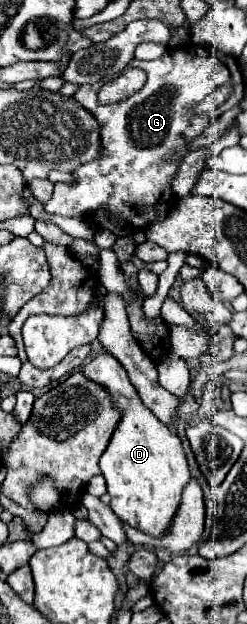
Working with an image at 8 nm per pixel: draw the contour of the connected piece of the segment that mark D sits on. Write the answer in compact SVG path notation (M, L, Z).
M110 353L96 355L82 373L108 393L112 407L120 413L120 421L100 457L100 469L112 497L110 509L122 521L148 535L164 535L178 509L180 493L190 481L190 469L180 439L172 437L168 427L160 423L152 411L148 411L142 399L138 399L138 393L128 381L126 369Z

